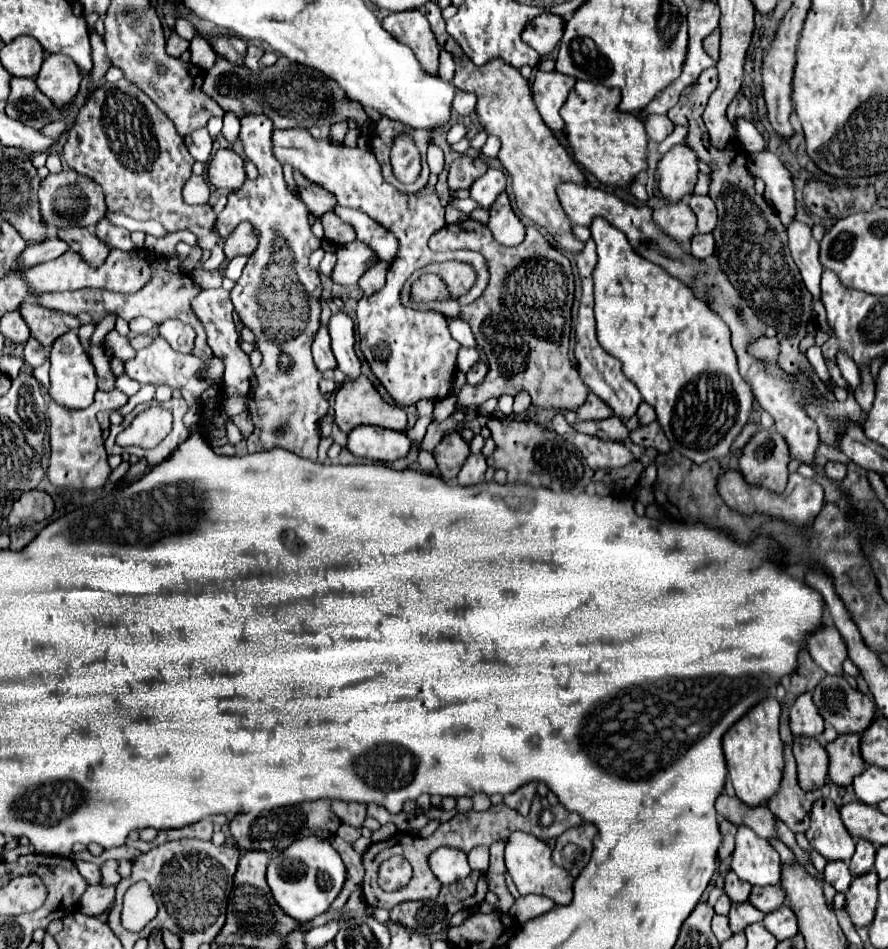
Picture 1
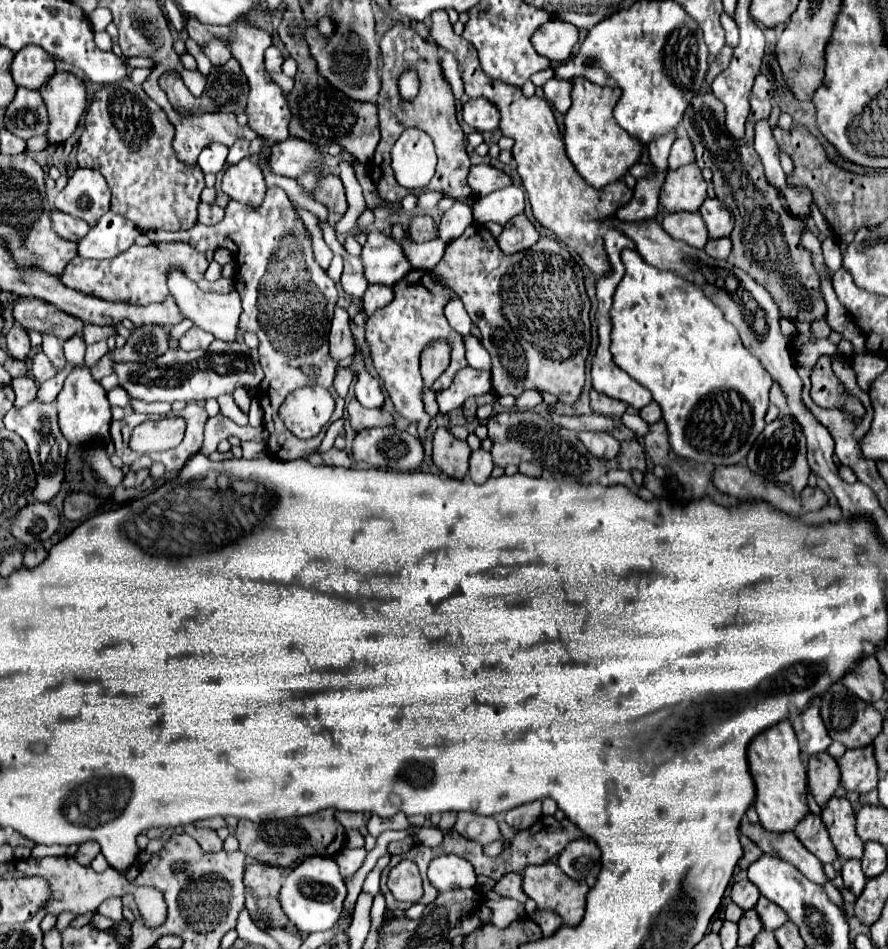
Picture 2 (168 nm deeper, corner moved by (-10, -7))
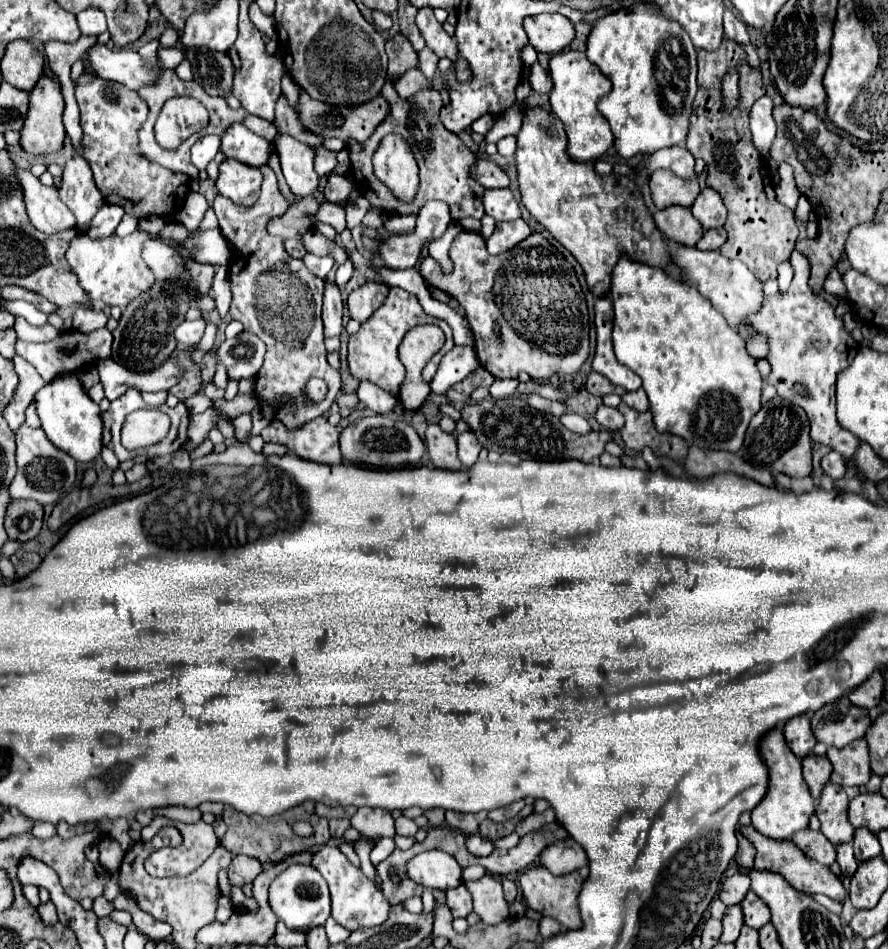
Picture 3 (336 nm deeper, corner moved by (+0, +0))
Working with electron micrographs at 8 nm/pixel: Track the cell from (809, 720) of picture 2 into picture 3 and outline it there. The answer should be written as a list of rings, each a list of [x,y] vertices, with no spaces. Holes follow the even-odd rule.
[[[797,716],[793,720],[789,720],[783,728],[785,732],[785,740],[787,740],[787,746],[793,750],[793,754],[797,758],[805,758],[809,756],[809,752],[813,750],[815,746],[815,736],[811,732],[811,726],[809,726],[809,716]]]

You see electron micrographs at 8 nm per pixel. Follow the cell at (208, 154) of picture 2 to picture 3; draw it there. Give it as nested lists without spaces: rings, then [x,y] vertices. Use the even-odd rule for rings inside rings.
[[[203,136],[191,148],[191,160],[199,170],[205,170],[207,164],[217,156],[221,138],[219,136]]]

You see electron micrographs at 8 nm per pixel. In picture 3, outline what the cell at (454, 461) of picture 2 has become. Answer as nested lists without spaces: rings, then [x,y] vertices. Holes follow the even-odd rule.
[[[429,424],[425,432],[425,446],[431,456],[435,468],[445,470],[461,470],[461,462],[457,458],[457,442],[453,434],[443,432],[439,424]]]

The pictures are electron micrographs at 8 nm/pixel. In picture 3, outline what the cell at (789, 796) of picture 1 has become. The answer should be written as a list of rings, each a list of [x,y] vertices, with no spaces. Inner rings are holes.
[[[807,828],[793,834],[791,840],[811,860],[817,860],[823,866],[831,866],[835,862],[835,846],[821,832],[813,832],[811,828]]]

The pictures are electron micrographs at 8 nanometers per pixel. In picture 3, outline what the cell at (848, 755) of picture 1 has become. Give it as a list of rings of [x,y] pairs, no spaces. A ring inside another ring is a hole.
[[[855,740],[845,748],[829,748],[827,758],[833,764],[831,782],[839,786],[865,786],[871,778],[867,740]]]

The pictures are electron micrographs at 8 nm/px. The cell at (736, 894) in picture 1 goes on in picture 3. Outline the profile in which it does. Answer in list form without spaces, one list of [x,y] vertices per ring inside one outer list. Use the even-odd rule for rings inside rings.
[[[733,874],[731,878],[727,878],[723,882],[723,888],[719,892],[719,898],[725,906],[733,906],[733,904],[741,904],[741,900],[745,898],[745,894],[749,892],[751,880],[749,874]]]

